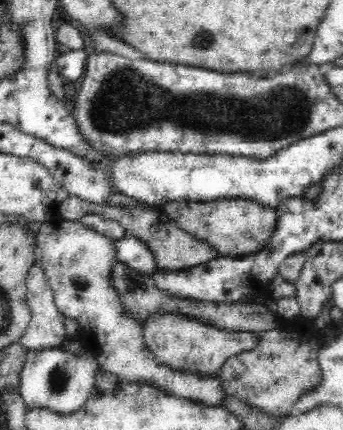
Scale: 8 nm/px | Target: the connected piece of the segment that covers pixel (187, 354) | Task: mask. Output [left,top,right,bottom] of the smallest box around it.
[142,312,259,377]

